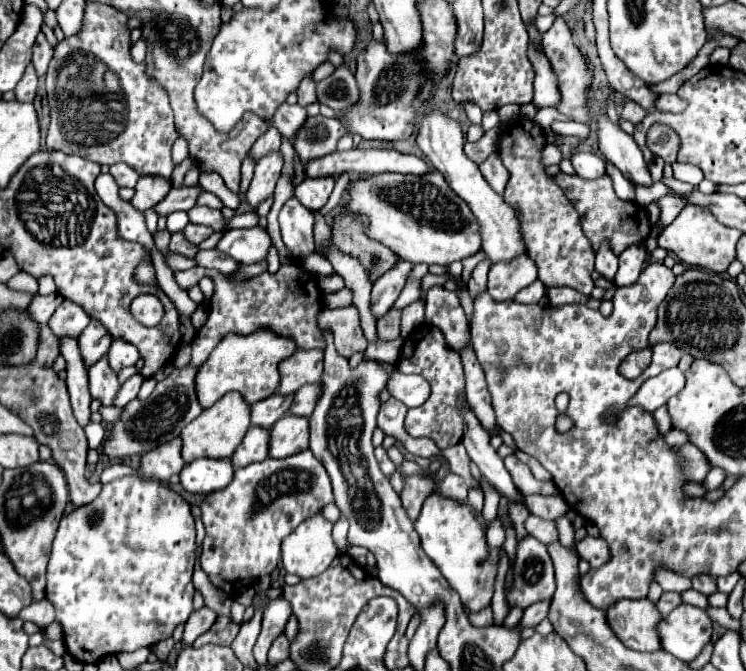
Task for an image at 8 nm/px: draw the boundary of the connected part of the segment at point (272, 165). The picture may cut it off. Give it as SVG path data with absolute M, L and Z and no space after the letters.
M271 151L269 155L265 155L257 161L251 187L245 193L247 203L251 207L257 207L263 199L273 195L273 189L281 175L281 169L283 169L283 155L279 151Z

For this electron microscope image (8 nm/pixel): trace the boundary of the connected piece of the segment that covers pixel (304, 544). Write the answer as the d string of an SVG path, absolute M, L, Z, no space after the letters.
M317 513L317 515L309 517L309 519L305 519L293 533L289 533L283 539L283 547L281 547L283 549L281 561L283 561L285 571L293 573L293 575L299 575L301 579L317 577L319 573L323 573L339 553L335 543L333 543L331 529L333 529L333 525L321 513Z

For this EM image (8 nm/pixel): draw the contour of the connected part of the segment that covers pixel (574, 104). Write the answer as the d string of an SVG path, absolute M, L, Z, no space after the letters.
M557 17L555 23L551 25L551 29L543 35L543 49L553 65L553 71L557 73L559 79L559 91L561 91L561 103L559 103L559 111L567 117L571 117L577 123L589 123L589 83L593 83L593 71L589 71L591 67L591 59L587 57L587 53L583 53L575 43L573 43L573 35L571 29L567 27L563 17Z

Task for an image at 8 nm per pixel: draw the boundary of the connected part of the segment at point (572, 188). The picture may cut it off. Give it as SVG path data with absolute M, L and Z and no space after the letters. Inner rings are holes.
M559 173L559 175L555 175L555 181L561 185L567 199L577 209L577 213L581 217L583 233L593 243L593 249L599 249L601 241L607 239L613 247L613 253L619 255L625 247L629 247L633 243L641 243L649 237L649 227L651 225L649 225L649 219L645 215L645 209L641 205L635 207L635 203L627 203L627 201L617 199L609 175L603 175L595 181L585 181L579 175ZM635 209L637 209L637 215L635 215Z

